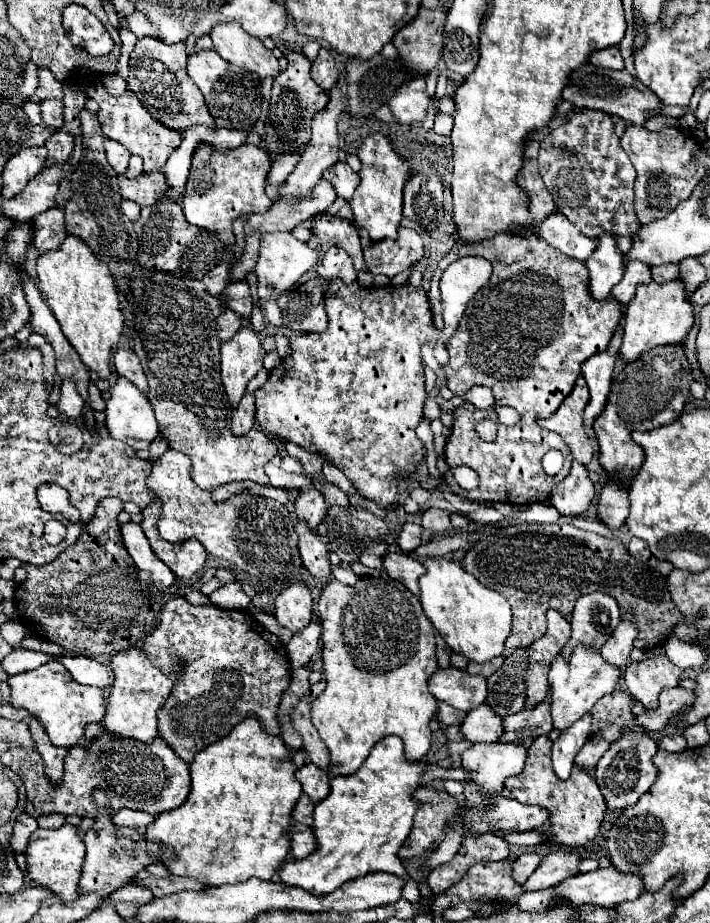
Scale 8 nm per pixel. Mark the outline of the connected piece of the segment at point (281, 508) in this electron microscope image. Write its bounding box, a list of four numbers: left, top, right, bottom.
[148,448,302,596]

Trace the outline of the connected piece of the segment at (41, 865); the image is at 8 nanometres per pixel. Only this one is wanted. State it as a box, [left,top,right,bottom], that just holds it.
[26,824,84,902]

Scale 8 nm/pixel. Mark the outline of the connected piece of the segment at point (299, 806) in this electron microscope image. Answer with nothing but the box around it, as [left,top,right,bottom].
[292,794,314,826]

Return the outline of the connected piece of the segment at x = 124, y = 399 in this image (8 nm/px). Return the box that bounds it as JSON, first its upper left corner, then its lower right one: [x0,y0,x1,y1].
[106,378,158,450]

